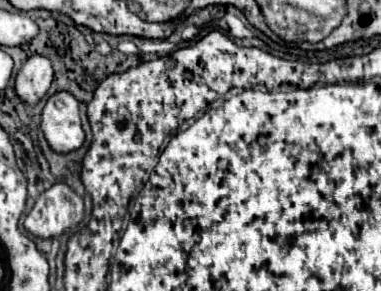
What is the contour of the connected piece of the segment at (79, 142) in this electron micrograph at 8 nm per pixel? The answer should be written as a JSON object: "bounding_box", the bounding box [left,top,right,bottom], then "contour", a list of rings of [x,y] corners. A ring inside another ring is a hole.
{"bounding_box":[41,92,85,154],"contour":[[[69,92],[53,94],[41,116],[41,130],[53,152],[67,154],[79,150],[85,142],[85,132],[79,116],[79,102]]]}

